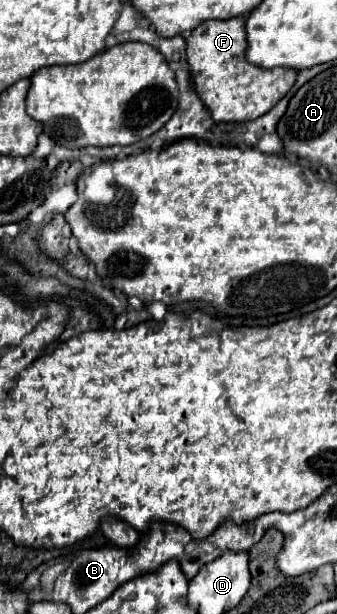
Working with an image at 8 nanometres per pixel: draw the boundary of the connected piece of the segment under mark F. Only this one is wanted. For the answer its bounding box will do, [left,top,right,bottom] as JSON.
[186,18,296,122]

